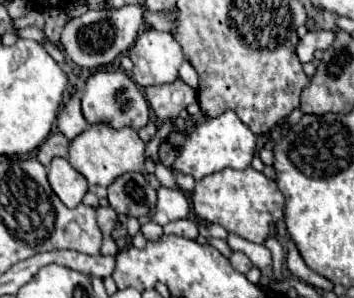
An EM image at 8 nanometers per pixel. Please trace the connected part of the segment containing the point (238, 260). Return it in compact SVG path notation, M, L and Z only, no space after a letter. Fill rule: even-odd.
M233 251L230 256L231 265L235 271L239 273L247 273L252 268L252 263L249 261L249 257L245 253L239 253L239 251Z

